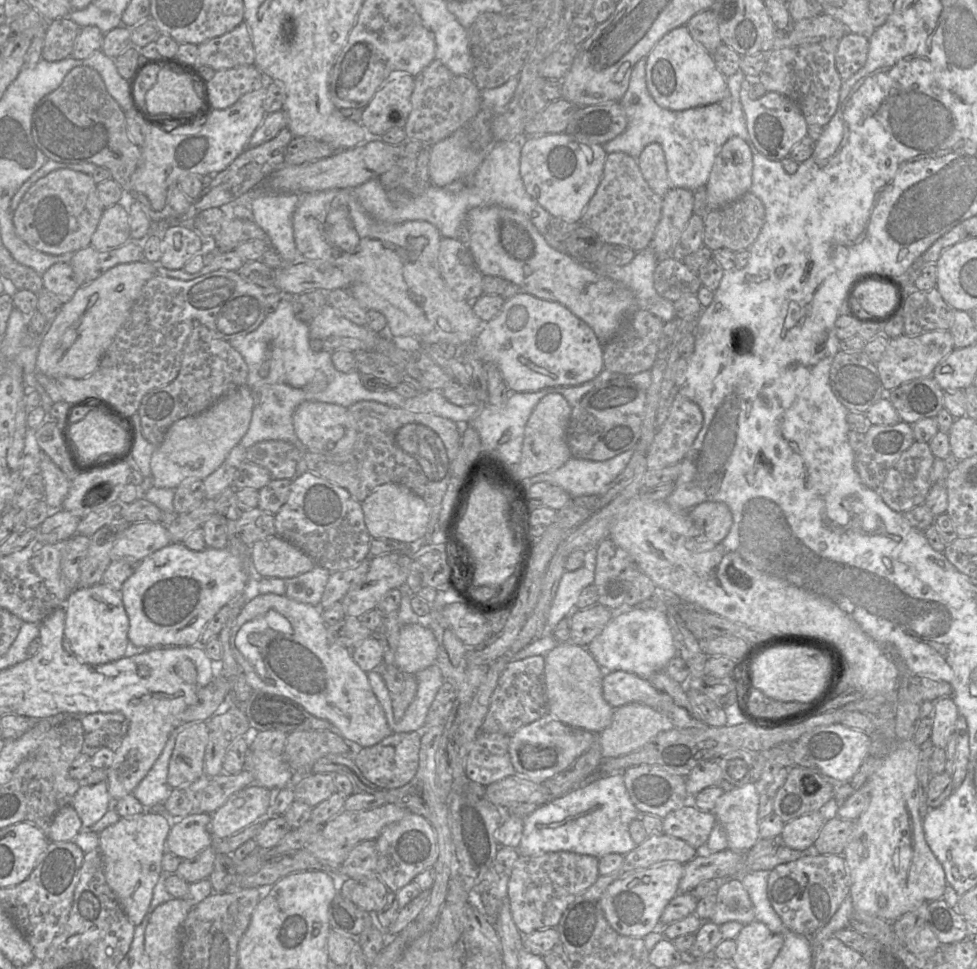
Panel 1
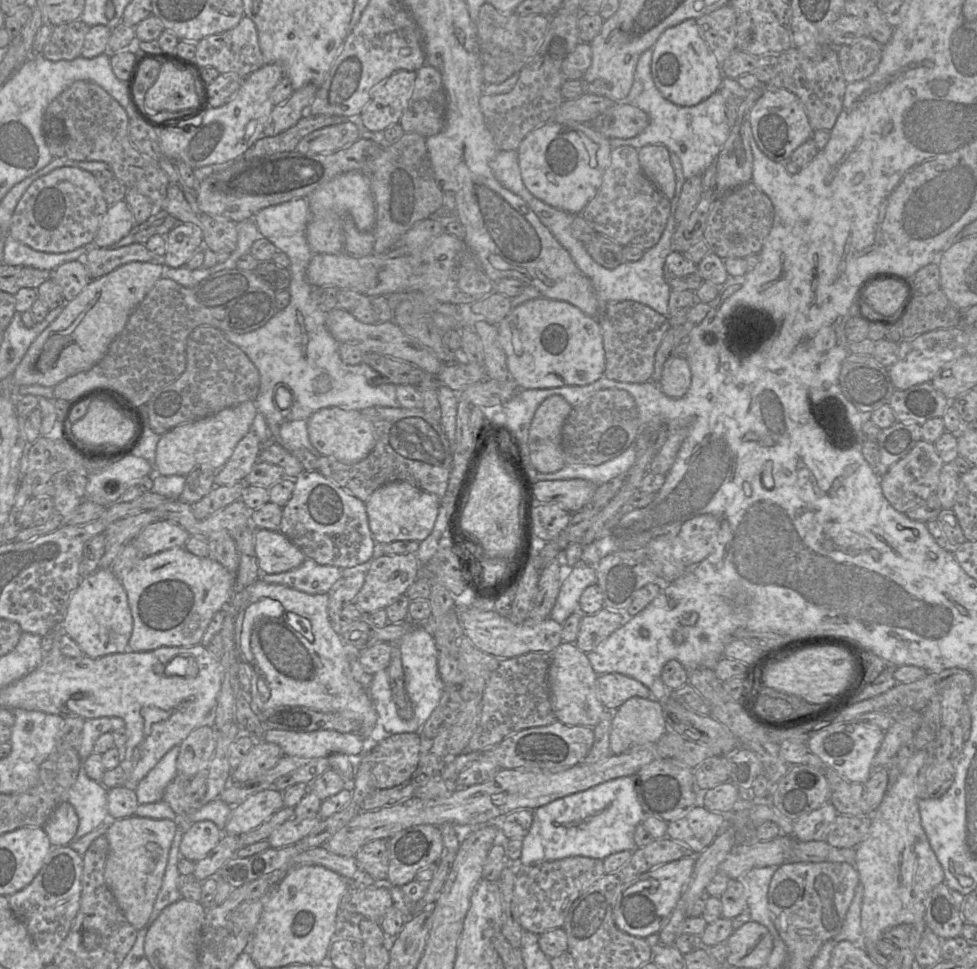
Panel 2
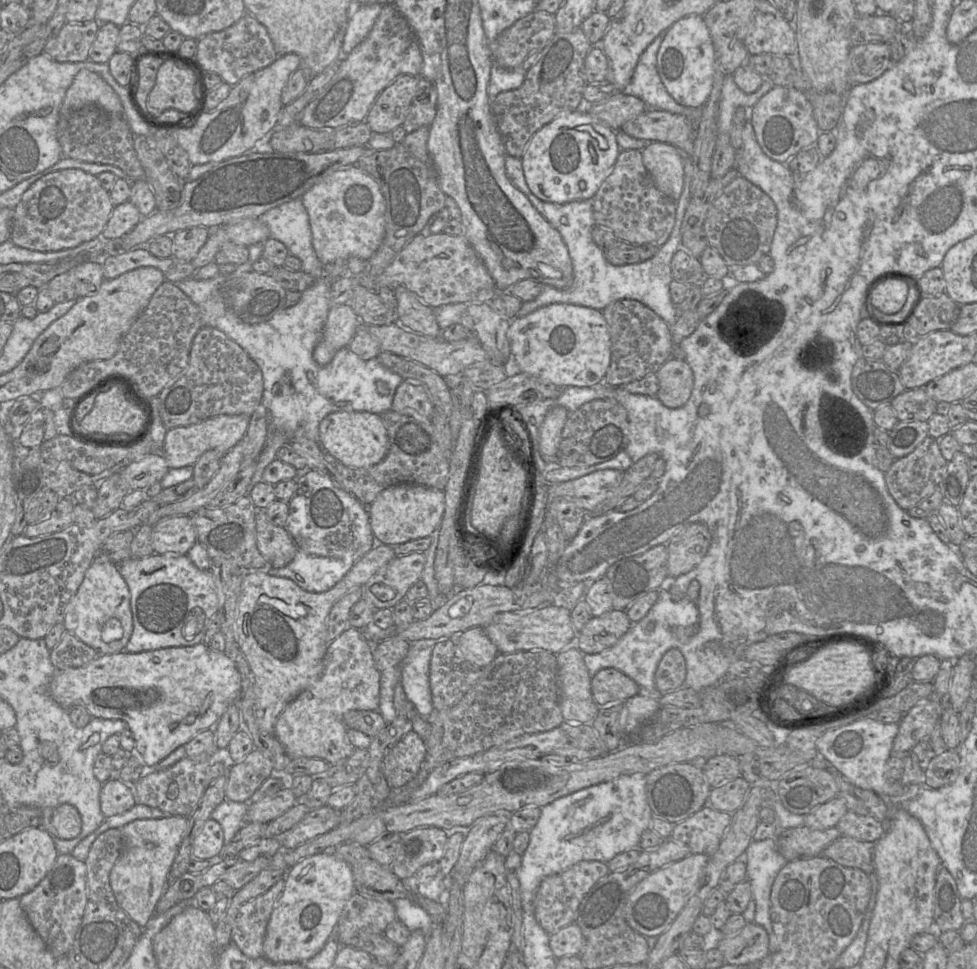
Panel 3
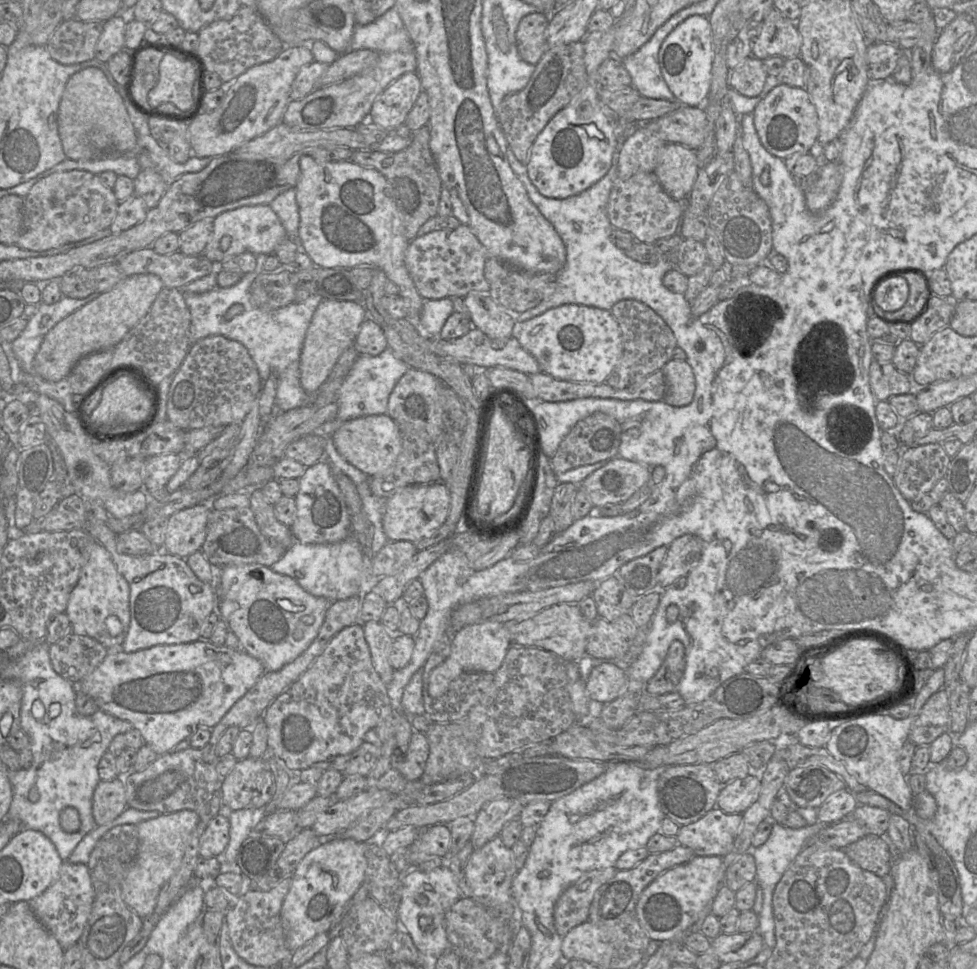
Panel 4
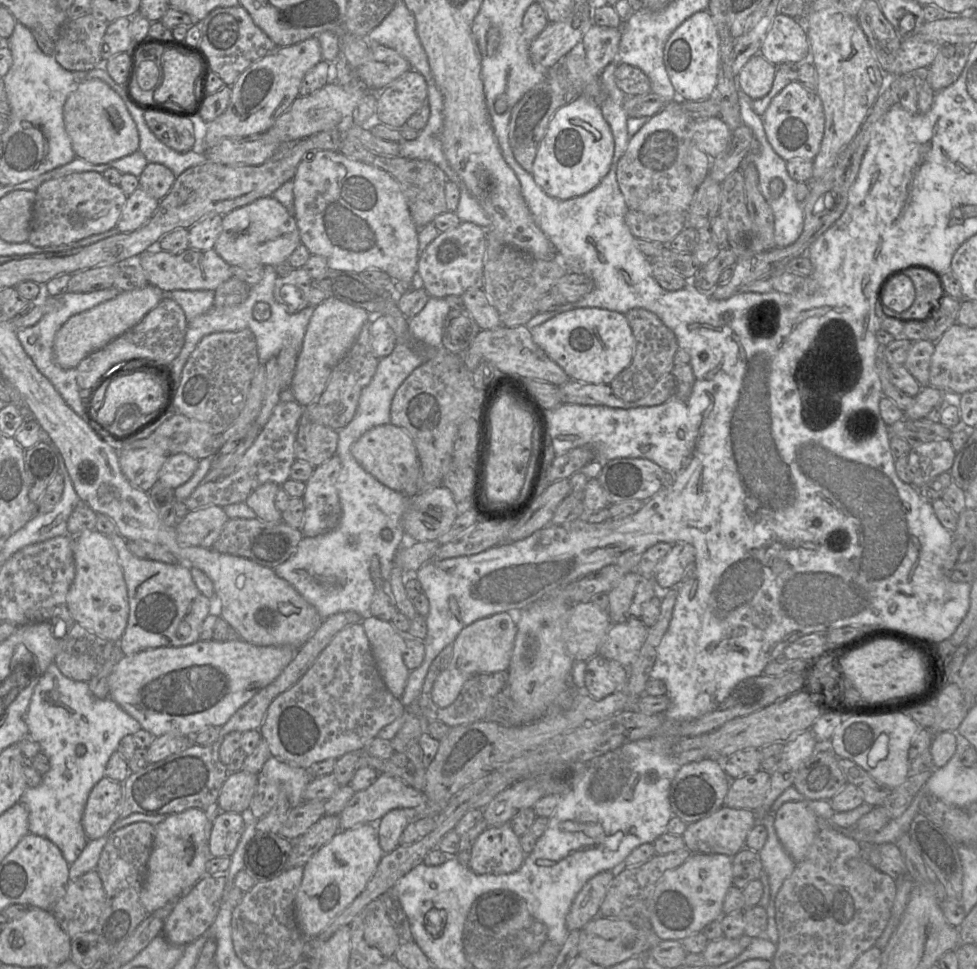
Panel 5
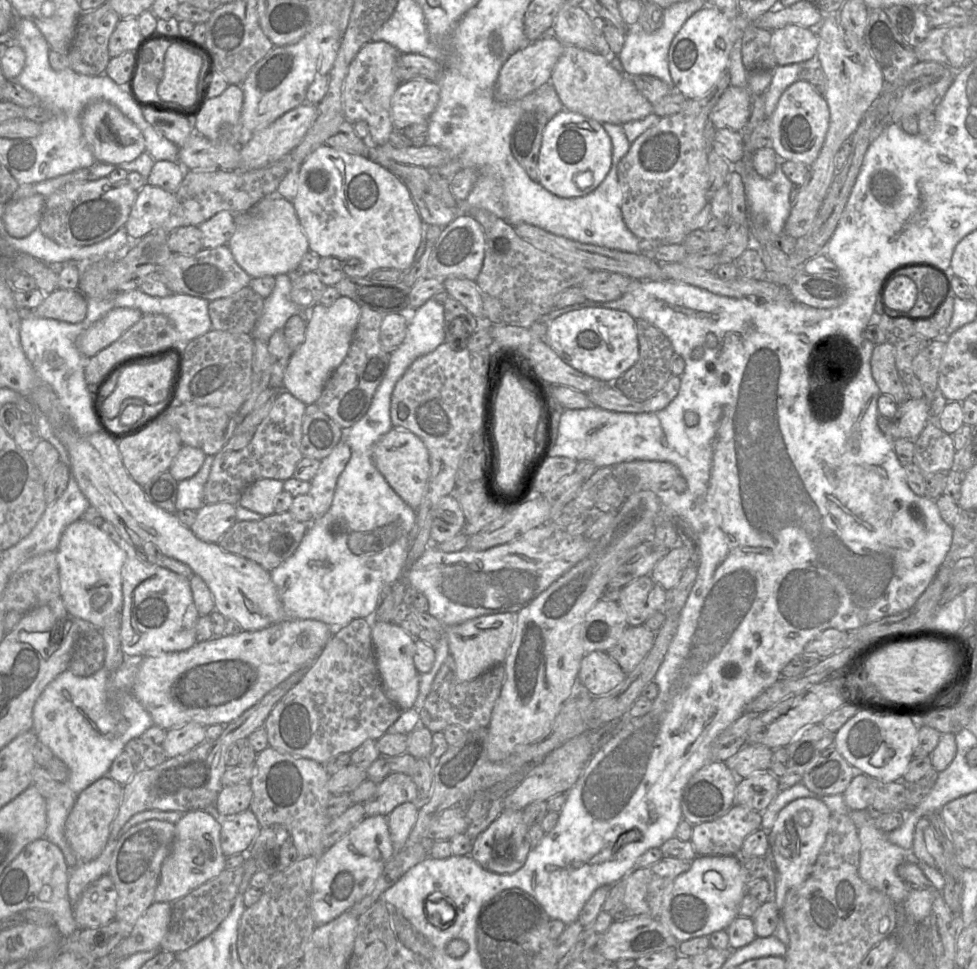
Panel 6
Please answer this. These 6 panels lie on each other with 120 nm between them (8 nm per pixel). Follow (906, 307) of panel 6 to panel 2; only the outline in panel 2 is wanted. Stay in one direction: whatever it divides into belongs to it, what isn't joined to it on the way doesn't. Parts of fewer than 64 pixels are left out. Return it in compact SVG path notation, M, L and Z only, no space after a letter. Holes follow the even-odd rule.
M879 279L868 281L860 290L859 298L863 297L864 301L877 313L890 317L899 311L905 294L905 288L900 282L893 279Z

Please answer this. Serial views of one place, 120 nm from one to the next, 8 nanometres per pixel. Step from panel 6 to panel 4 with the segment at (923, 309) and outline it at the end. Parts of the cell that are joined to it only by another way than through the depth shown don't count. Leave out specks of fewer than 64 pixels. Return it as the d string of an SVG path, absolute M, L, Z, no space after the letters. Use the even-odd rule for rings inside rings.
M896 271L906 278L909 286L909 296L905 305L894 312L886 312L871 300L871 306L875 314L887 322L898 323L899 321L910 321L918 315L928 299L928 288L925 275L921 271Z

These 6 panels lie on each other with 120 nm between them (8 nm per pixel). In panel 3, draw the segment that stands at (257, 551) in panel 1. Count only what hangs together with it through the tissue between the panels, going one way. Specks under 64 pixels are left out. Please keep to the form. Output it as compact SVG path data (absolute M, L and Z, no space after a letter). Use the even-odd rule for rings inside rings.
M265 510L256 512L257 547L268 567L282 568L295 557L298 547L286 528L274 525Z

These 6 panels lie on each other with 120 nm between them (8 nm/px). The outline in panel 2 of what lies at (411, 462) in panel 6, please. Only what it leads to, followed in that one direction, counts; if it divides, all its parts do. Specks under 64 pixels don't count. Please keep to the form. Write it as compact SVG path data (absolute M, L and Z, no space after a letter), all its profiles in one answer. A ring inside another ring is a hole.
M338 407L319 409L308 419L307 431L311 444L321 455L347 464L366 458L376 443L372 423L358 410L344 410Z

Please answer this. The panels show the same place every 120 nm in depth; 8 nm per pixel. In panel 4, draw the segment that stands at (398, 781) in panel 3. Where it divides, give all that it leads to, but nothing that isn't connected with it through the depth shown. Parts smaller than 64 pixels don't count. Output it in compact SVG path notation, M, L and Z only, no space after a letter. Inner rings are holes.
M414 731L404 760L397 764L398 771L409 781L422 778L429 757L429 743L425 733Z

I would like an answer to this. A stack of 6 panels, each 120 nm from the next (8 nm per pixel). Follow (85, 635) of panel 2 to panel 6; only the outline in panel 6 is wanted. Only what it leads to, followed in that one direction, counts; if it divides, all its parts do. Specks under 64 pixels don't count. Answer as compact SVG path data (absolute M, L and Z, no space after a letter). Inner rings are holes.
M81 518L66 527L56 550L56 559L60 578L60 596L69 616L88 621L101 629L107 619L120 615L123 605L123 567L130 553L133 552L123 544L114 542L100 527Z

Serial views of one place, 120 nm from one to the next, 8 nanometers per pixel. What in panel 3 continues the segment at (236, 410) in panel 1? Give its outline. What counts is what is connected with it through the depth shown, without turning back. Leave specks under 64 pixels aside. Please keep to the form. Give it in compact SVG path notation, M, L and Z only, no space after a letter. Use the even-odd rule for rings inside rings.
M246 414L219 415L198 424L170 429L166 434L161 453L170 469L194 466L207 451L220 450L226 453L230 451L246 435L250 420L251 416Z

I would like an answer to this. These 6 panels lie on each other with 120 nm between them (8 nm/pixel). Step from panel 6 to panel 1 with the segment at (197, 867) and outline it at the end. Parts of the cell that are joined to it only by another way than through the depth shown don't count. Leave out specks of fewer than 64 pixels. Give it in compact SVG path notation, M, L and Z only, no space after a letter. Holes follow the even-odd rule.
M156 812L120 818L99 833L99 851L107 885L117 898L124 914L133 926L145 917L152 900L153 889L162 873L161 862L166 852L166 839L172 821Z

